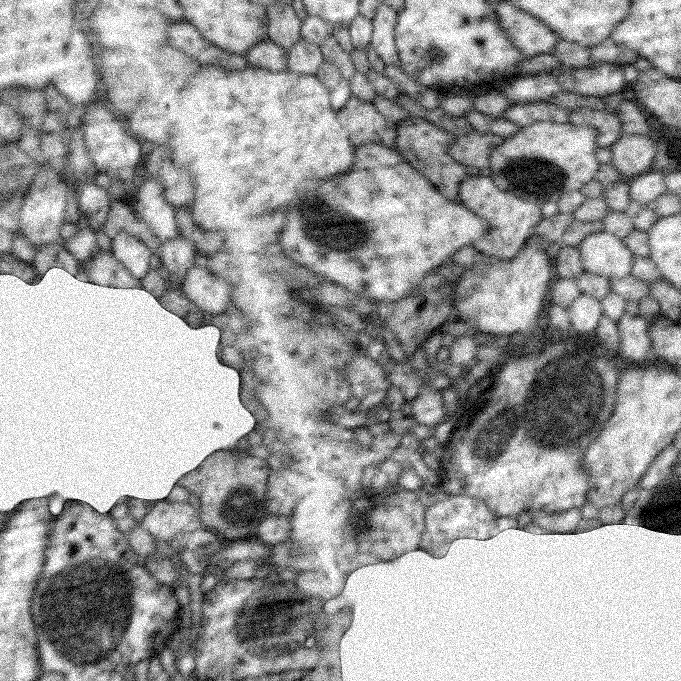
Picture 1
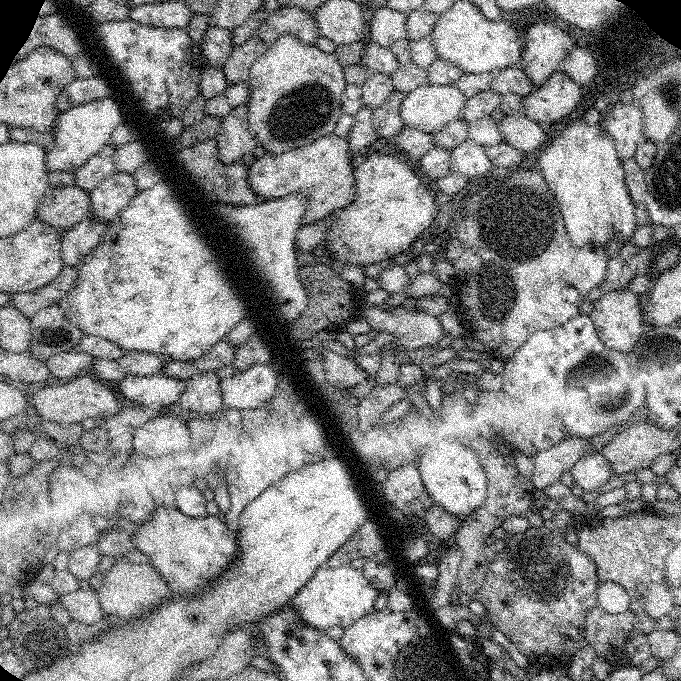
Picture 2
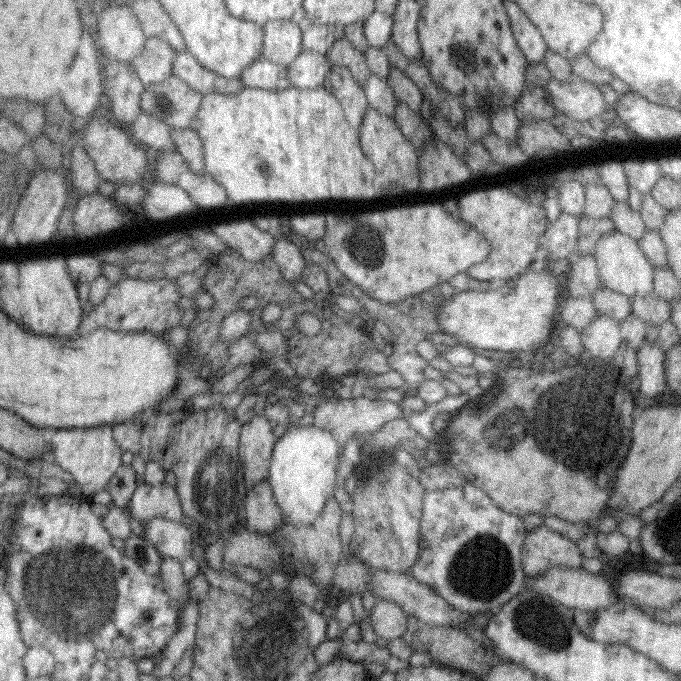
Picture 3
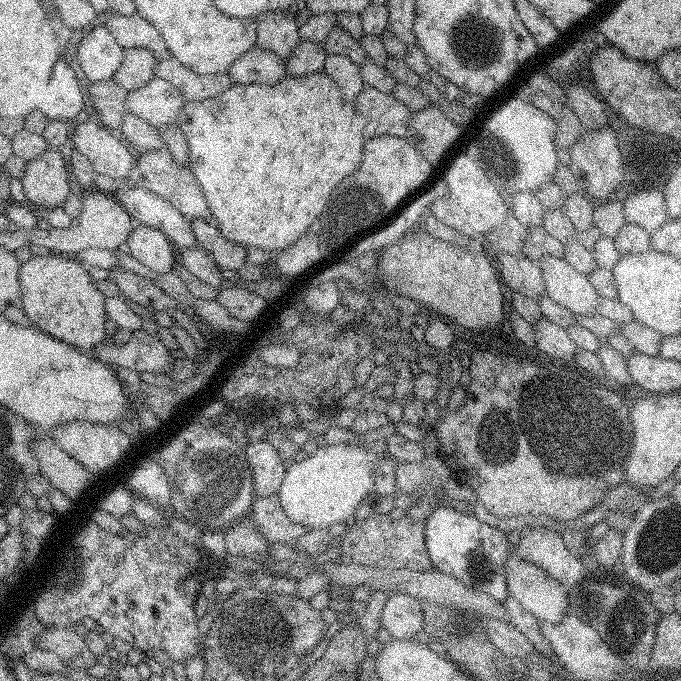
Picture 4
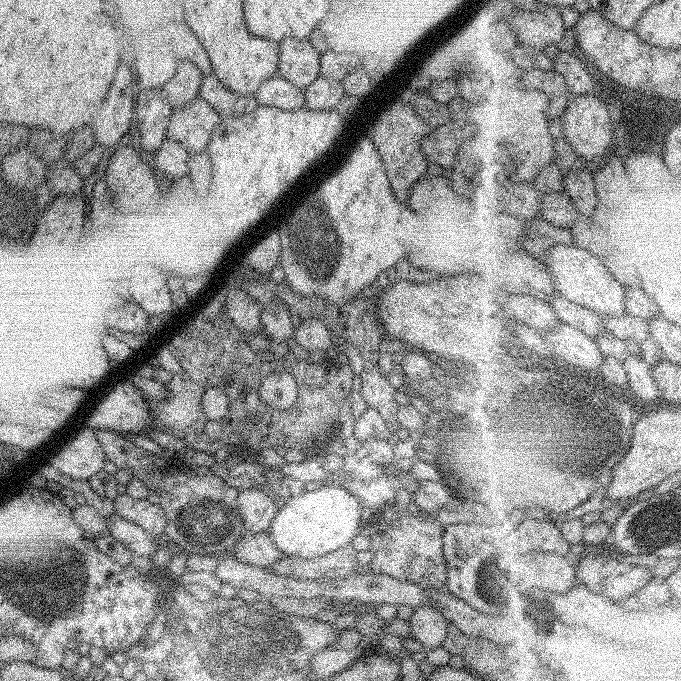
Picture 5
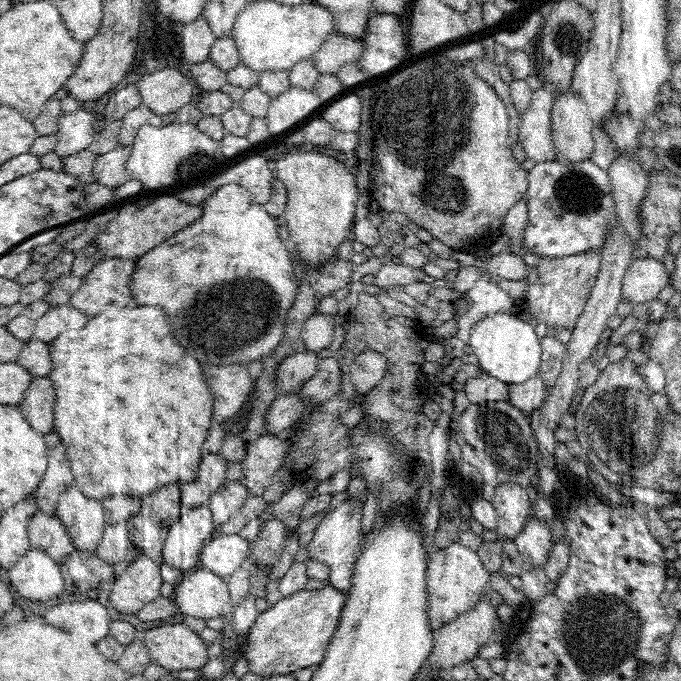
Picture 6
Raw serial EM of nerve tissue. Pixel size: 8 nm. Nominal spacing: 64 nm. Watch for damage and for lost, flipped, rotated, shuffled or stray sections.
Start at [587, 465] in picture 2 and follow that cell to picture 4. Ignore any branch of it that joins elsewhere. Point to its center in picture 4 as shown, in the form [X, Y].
[403, 615]

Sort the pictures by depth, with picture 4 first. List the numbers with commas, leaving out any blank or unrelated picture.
4, 6, 5, 3, 1, 2

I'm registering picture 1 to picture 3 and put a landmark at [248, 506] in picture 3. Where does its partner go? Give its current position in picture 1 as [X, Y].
[268, 524]

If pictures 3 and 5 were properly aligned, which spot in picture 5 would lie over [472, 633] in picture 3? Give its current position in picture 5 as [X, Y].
[494, 642]

